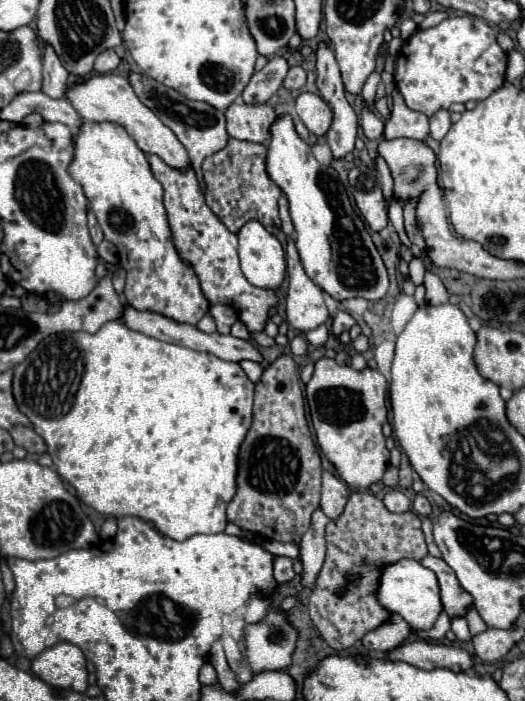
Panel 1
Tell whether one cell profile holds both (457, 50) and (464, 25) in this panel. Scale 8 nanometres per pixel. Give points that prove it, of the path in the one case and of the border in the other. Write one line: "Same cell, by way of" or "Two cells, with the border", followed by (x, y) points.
Same cell, by way of (460, 41)

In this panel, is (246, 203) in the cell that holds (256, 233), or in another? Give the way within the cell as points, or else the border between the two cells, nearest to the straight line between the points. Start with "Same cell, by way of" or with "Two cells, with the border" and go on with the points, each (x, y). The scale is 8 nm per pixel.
Two cells, with the border (237, 233), (246, 222), (252, 220), (257, 220), (267, 229), (272, 230)

